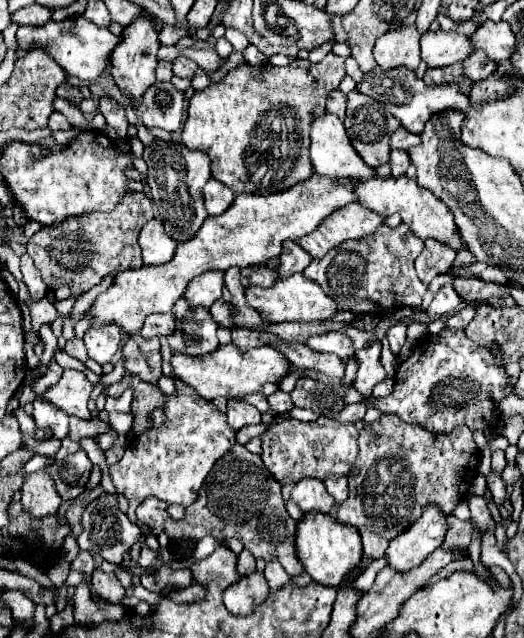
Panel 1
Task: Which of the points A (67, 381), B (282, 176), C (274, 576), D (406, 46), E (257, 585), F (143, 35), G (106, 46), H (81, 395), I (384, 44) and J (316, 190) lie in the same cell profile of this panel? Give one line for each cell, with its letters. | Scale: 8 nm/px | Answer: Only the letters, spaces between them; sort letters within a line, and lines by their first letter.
A H
B
C
D I
E
F
G
J

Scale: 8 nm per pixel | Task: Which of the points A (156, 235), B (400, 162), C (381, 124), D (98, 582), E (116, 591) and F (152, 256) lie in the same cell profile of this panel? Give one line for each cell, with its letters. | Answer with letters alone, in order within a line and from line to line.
A F
B
C
D E

